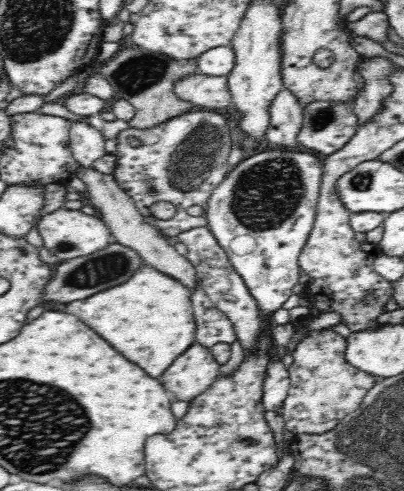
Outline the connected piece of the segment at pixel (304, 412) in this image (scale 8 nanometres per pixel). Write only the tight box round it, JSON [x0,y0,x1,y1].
[278,316,378,434]

